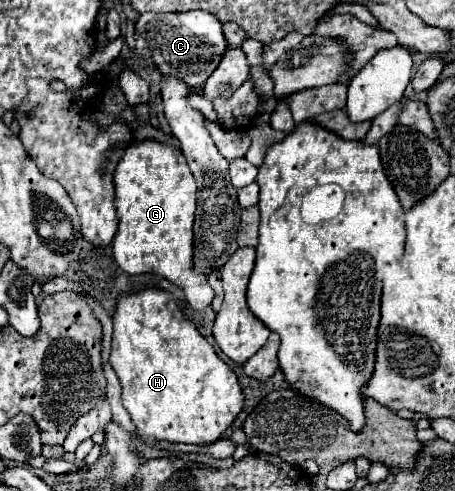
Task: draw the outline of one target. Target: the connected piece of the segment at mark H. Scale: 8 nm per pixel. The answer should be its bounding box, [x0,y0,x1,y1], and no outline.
[110,289,244,445]

